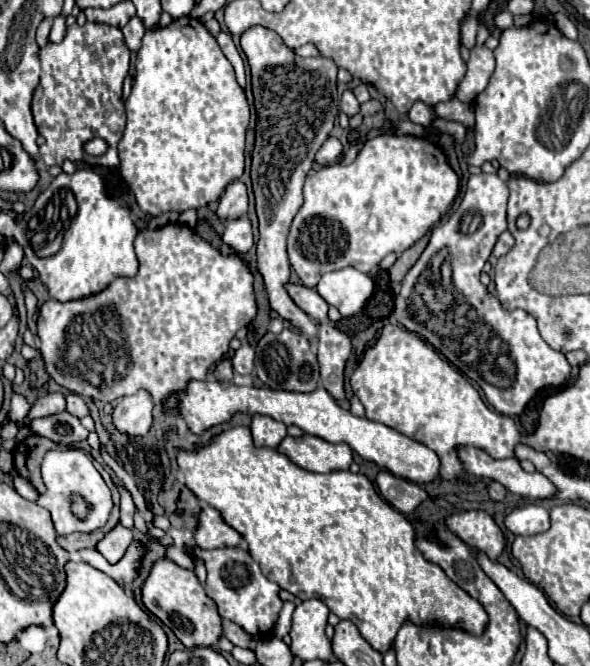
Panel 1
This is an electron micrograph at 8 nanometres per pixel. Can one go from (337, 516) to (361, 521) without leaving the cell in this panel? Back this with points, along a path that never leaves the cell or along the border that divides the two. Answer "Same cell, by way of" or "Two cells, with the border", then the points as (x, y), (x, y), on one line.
Same cell, by way of (352, 524)

